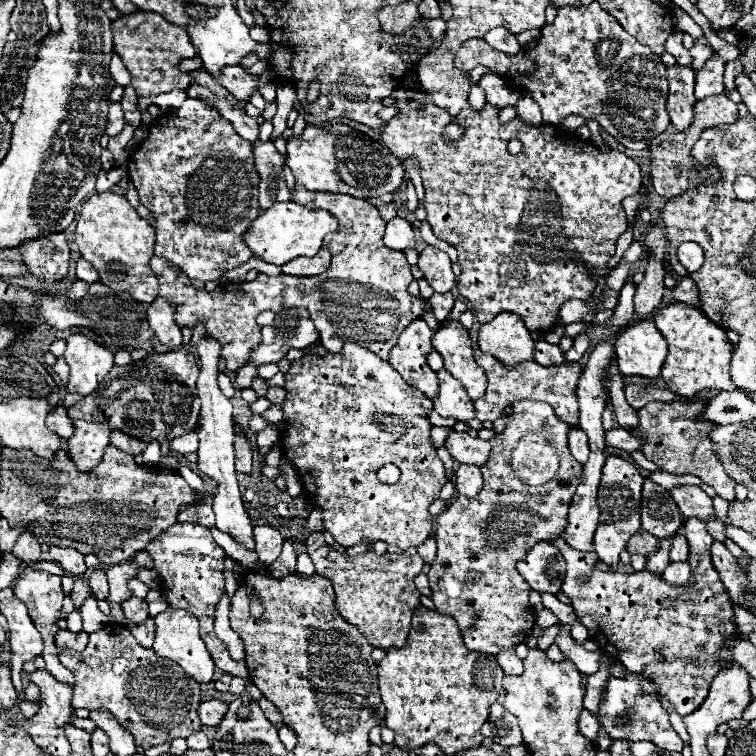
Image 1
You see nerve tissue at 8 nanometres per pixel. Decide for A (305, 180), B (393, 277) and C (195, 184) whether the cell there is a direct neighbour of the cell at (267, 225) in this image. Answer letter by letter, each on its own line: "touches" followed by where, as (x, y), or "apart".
A: apart
B: touches (324, 210)
C: touches (247, 233)

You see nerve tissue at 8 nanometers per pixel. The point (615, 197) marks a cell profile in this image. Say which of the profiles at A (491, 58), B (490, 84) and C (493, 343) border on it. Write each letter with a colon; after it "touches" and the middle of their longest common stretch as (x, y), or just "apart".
A: touches (552, 124)
B: touches (493, 105)
C: touches (512, 312)

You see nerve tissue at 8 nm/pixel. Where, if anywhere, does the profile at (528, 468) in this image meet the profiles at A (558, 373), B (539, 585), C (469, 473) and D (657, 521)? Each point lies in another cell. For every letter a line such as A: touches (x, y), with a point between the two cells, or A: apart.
A: touches (548, 404)
B: touches (524, 555)
C: touches (480, 487)
D: apart

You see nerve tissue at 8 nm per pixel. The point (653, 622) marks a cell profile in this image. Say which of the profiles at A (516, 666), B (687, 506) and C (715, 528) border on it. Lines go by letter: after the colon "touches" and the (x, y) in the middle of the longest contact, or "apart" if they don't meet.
A: apart
B: touches (697, 517)
C: touches (709, 532)

